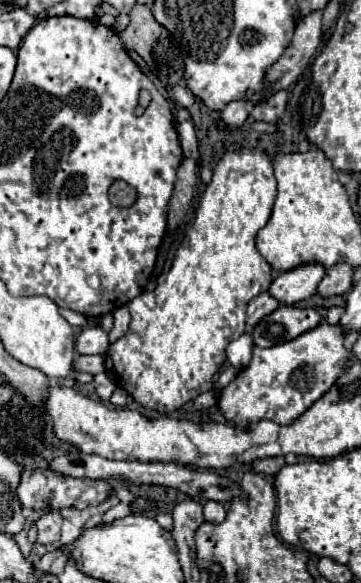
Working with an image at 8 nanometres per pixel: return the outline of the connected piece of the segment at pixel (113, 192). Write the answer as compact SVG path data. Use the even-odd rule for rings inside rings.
M122 179L112 181L112 185L110 185L110 203L112 205L130 207L134 203L134 197L136 197L136 191L130 189L130 185L126 181L122 181Z

